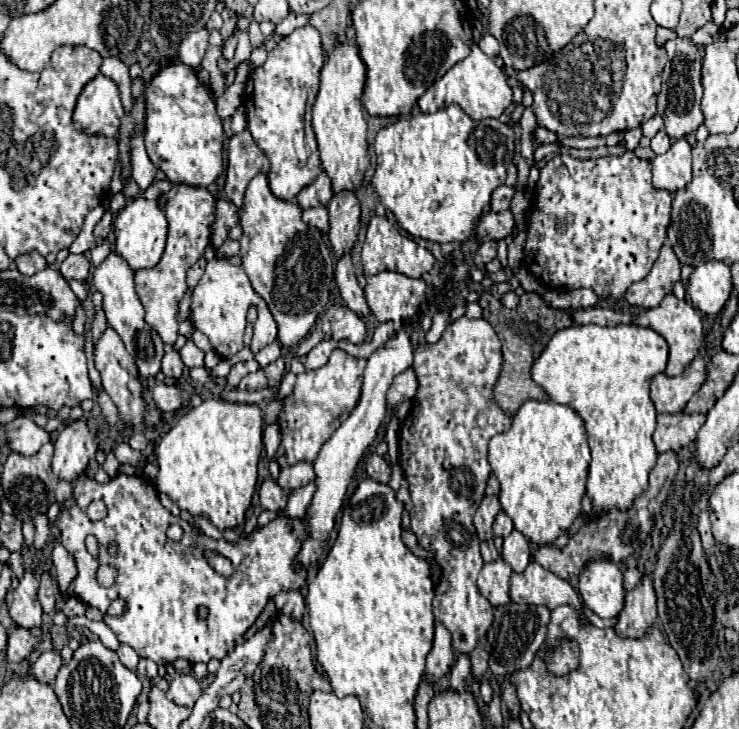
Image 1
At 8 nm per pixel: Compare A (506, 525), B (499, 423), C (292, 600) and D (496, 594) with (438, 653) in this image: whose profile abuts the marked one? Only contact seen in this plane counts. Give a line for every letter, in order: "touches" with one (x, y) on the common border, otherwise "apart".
A: apart
B: touches (449, 634)
C: apart
D: apart

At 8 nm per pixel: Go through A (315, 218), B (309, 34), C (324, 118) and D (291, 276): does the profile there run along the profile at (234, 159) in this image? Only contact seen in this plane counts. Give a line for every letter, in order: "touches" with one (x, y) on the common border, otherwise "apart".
A: apart
B: touches (260, 149)
C: apart
D: touches (248, 184)

